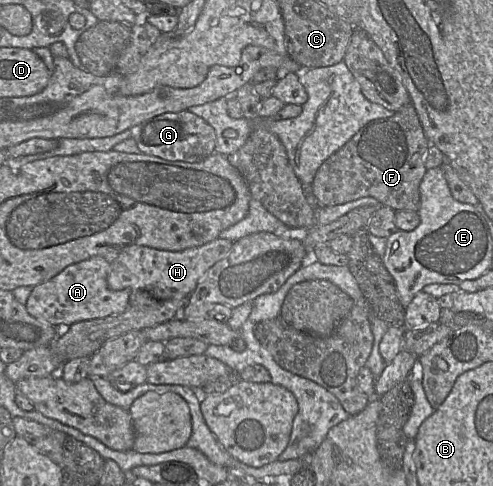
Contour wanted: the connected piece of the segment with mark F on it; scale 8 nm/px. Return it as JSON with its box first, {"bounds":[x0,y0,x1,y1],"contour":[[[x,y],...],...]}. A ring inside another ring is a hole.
{"bounds":[312,103,430,211],"contour":[[[412,103],[391,117],[368,123],[317,170],[312,194],[318,207],[373,197],[395,211],[419,211],[420,184],[427,172],[425,161],[430,145]]]}

